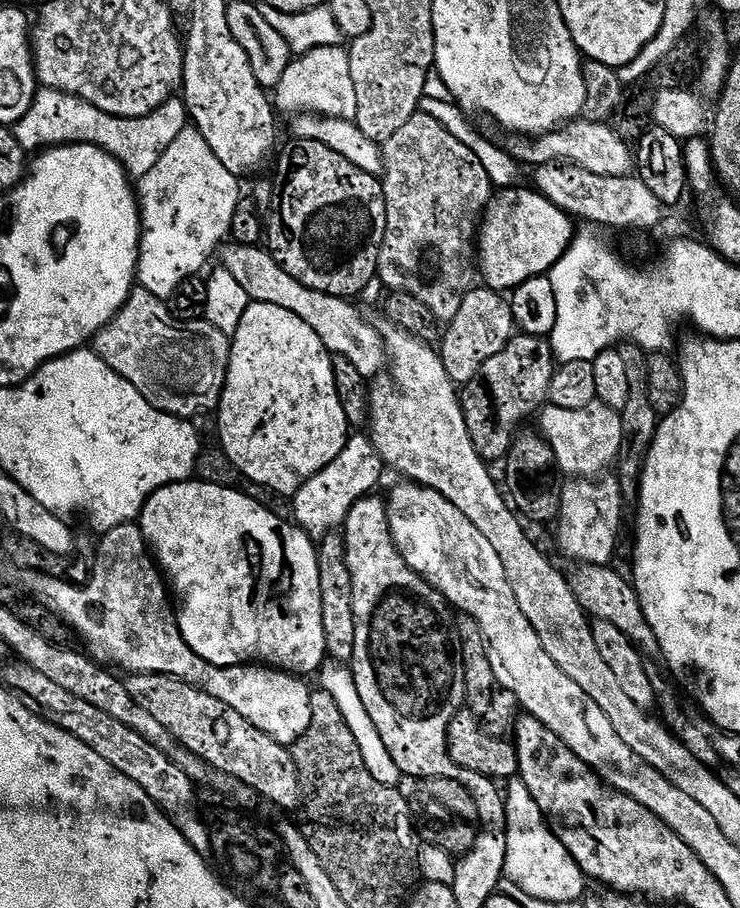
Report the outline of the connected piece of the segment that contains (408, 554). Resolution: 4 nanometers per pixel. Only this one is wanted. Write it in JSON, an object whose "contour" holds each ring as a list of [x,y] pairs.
{"contour":[[[415,482],[400,483],[404,484],[386,496],[390,530],[400,557],[416,575],[426,577],[433,587],[443,592],[453,609],[461,608],[480,623],[485,638],[492,643],[497,658],[513,680],[512,688],[521,706],[528,711],[525,713],[531,719],[542,721],[569,746],[575,745],[576,732],[588,728],[584,721],[584,691],[546,654],[534,626],[530,626],[526,614],[522,614],[522,606],[518,606],[518,598],[514,598],[510,578],[506,578],[506,566],[502,566],[502,558],[498,558],[486,534],[433,488]]]}

